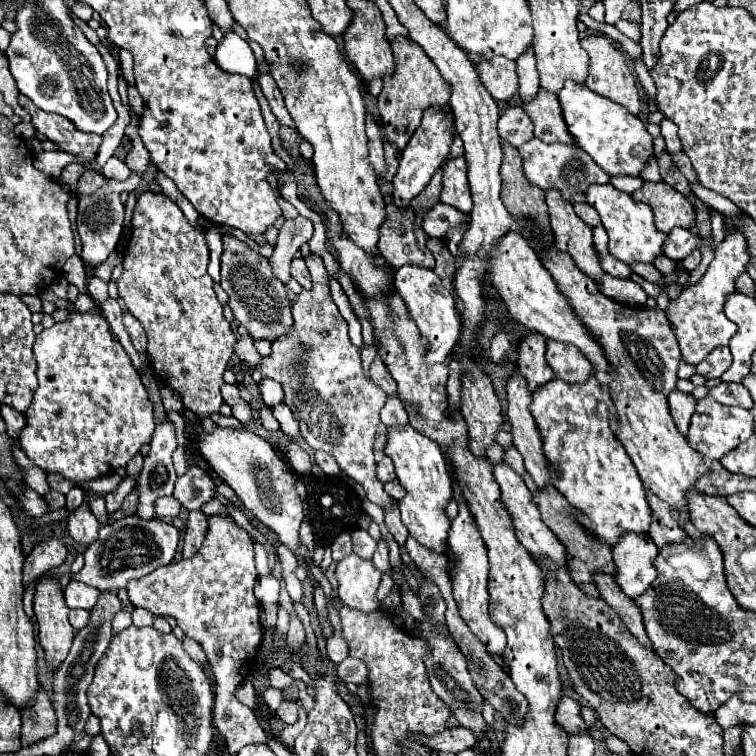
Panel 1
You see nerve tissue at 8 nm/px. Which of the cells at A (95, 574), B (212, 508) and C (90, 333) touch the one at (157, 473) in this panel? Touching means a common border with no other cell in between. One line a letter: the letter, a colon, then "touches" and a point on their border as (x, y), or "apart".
A: touches (144, 517)
B: apart
C: touches (152, 434)

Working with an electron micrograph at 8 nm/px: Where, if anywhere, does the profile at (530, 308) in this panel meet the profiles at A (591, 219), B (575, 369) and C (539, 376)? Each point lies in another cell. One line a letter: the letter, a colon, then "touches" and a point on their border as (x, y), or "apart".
A: apart
B: touches (576, 348)
C: touches (540, 333)

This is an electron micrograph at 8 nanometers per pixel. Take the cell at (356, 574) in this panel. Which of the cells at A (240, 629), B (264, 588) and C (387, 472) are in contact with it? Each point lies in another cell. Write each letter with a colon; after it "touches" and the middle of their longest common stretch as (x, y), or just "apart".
A: apart
B: apart
C: apart

